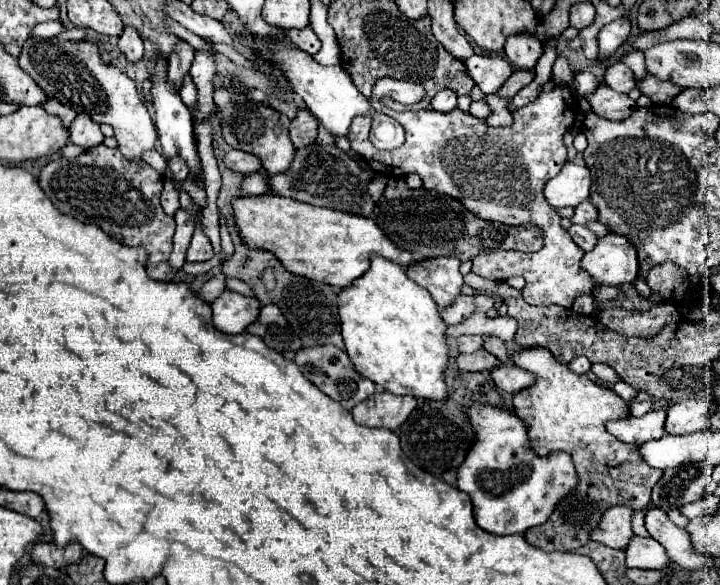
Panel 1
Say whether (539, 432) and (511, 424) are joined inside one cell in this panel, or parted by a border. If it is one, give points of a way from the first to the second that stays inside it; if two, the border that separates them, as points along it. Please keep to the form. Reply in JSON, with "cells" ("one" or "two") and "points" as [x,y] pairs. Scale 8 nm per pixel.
{"cells":"two","points":[[513,411],[527,426],[530,446],[534,454],[544,457],[552,454],[552,452],[568,453],[572,457],[576,473]]}

